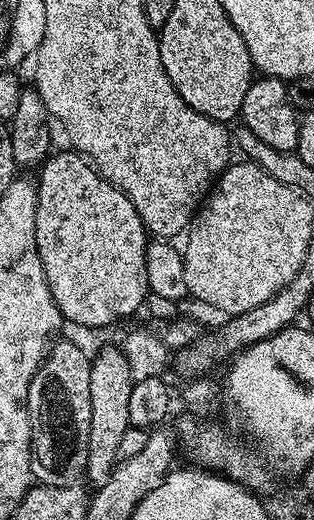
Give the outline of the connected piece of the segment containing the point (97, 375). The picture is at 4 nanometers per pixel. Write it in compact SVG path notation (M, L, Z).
M105 347L97 355L94 354L90 369L90 431L89 431L89 454L87 460L87 472L85 474L88 484L92 488L105 485L112 470L118 464L118 444L121 443L125 431L131 428L128 419L129 396L134 385L132 371L129 369L128 360L123 351L118 347Z

